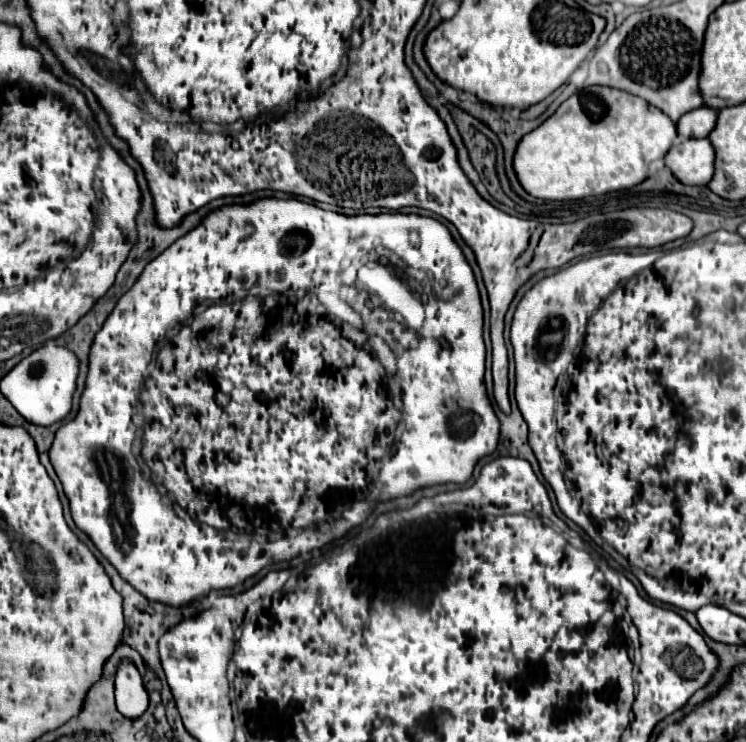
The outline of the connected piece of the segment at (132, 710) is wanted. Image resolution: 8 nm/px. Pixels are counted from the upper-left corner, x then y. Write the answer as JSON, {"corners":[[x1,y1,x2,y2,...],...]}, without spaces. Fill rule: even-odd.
{"corners":[[120,660,116,668,116,706,128,718,138,718,148,708,148,692,140,672,128,660]]}

